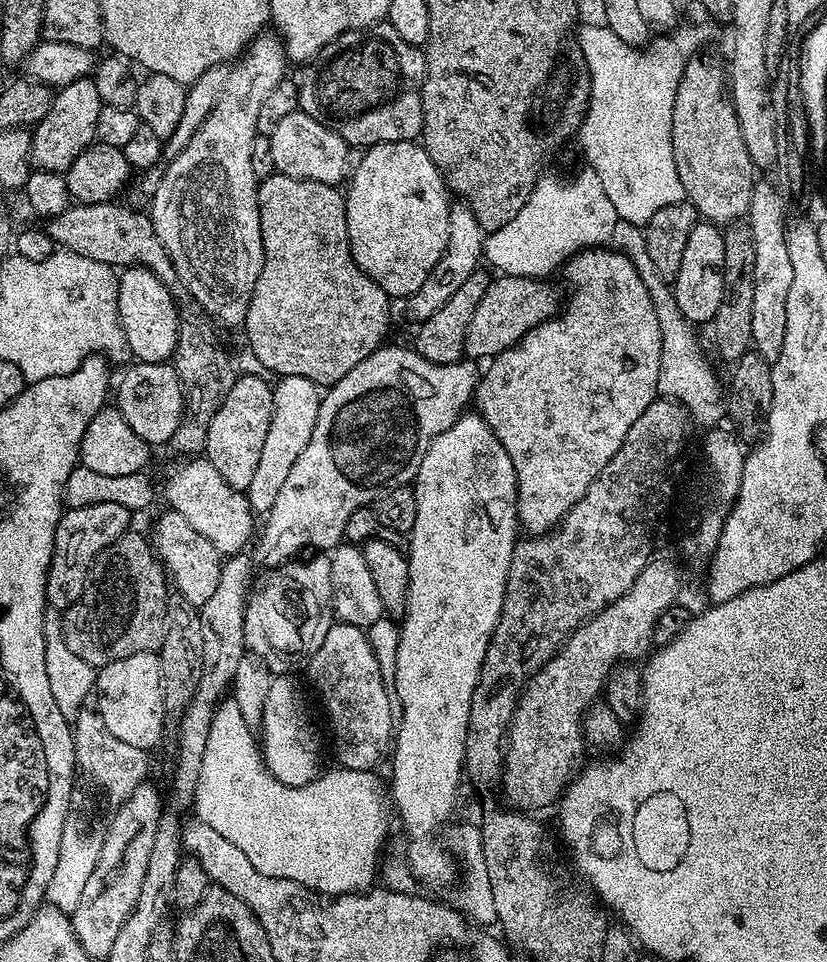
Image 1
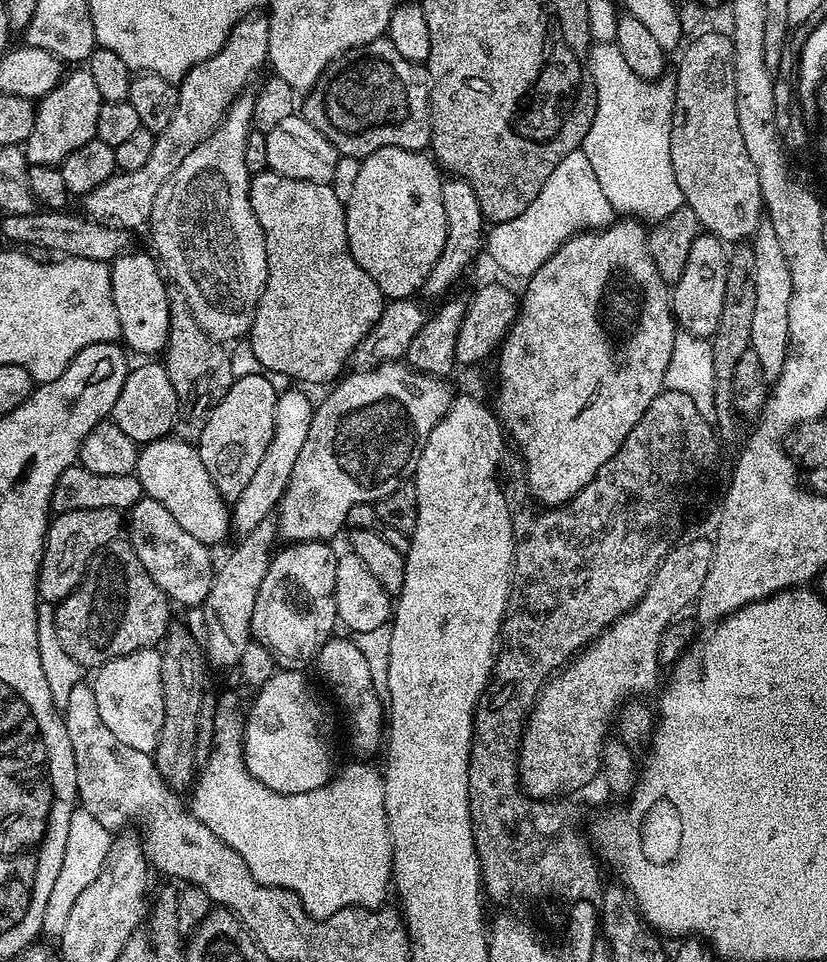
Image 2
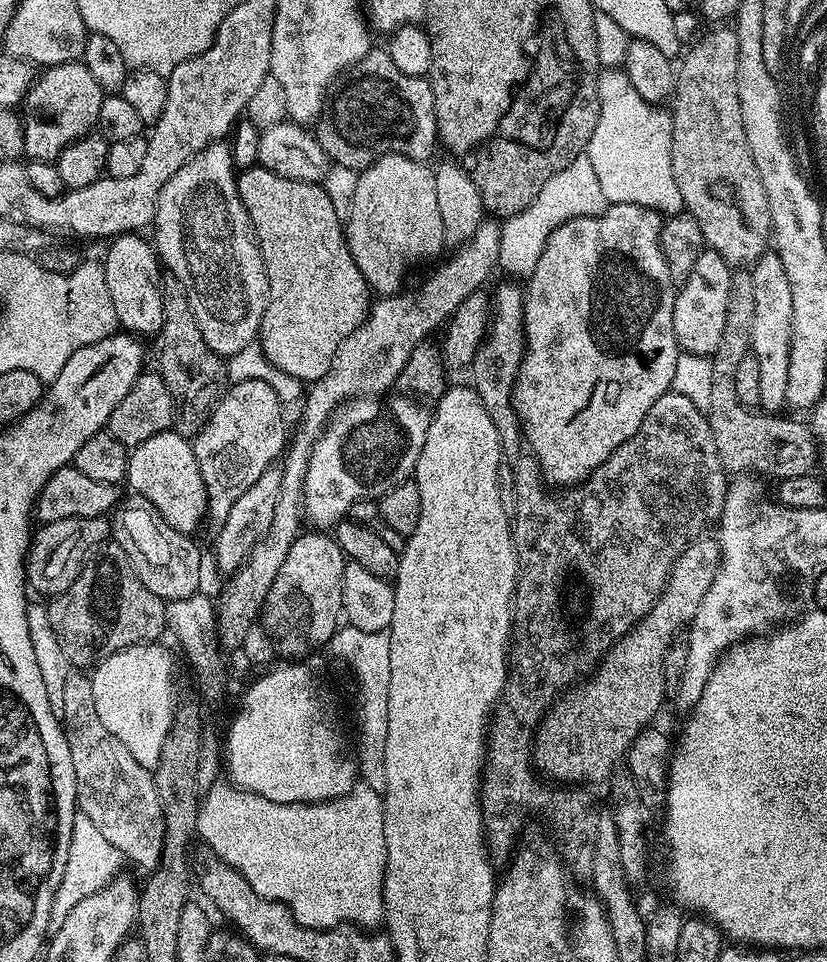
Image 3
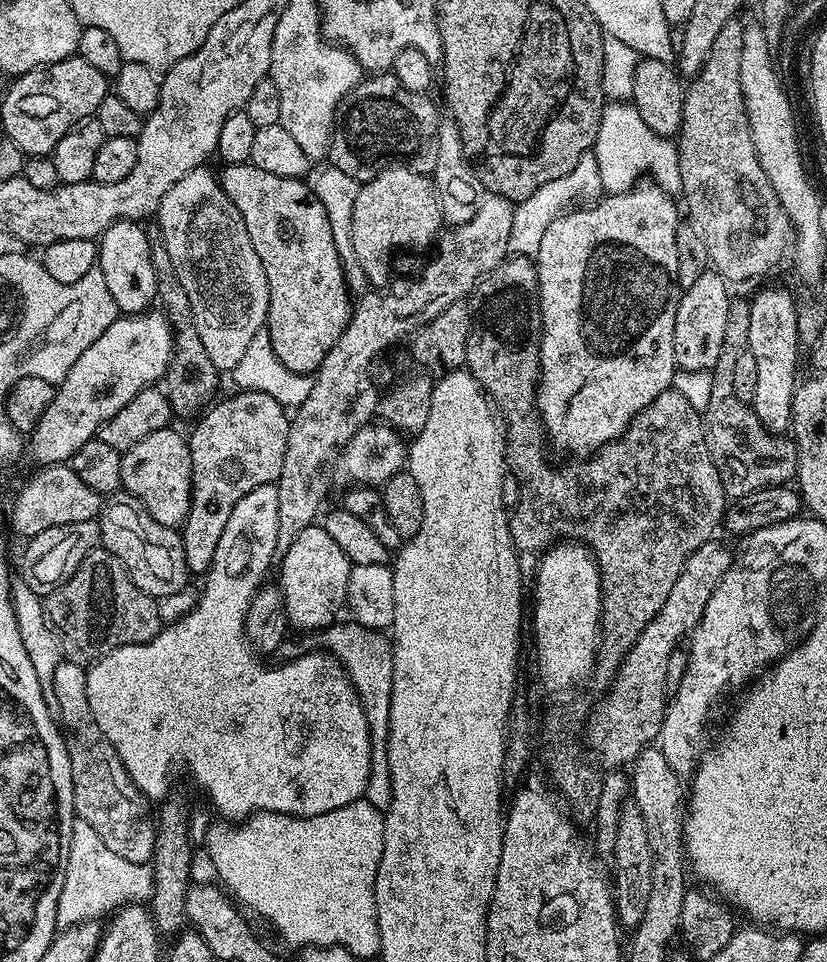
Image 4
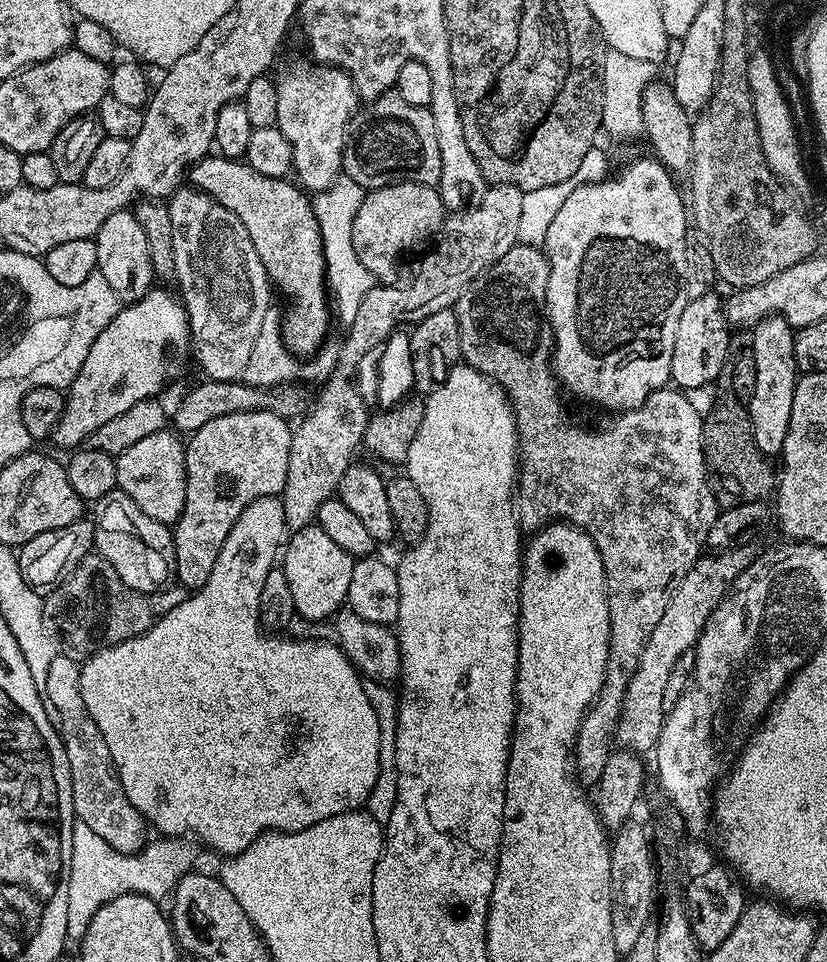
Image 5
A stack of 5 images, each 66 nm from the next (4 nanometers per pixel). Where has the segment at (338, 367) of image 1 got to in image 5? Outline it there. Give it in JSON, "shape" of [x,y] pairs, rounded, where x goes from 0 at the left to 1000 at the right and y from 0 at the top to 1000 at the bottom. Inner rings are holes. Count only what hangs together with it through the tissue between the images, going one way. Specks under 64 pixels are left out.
{"shape":[[[265,160],[247,162],[232,172],[230,191],[273,214],[297,235],[328,296],[348,311],[340,339],[345,360],[358,372],[383,367],[399,347],[399,305],[393,291],[389,243],[374,201],[352,186],[322,185],[294,165]]]}

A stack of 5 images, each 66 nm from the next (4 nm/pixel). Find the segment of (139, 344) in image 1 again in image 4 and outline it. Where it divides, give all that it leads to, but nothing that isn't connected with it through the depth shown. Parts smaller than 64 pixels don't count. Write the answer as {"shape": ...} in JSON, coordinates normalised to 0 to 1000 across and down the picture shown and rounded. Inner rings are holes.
{"shape":[[[144,229],[134,233],[119,246],[119,277],[128,289],[128,298],[133,300],[141,321],[150,326],[180,323],[189,312],[189,291],[186,274],[183,272],[183,252],[180,242],[174,241],[174,236],[173,232],[162,229]]]}

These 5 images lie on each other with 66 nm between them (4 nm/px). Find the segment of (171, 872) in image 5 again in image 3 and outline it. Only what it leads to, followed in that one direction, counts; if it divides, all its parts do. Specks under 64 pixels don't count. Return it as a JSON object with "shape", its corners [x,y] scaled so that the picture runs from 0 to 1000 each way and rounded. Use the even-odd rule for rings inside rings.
{"shape":[[[93,843],[87,862],[85,863],[85,884],[80,888],[80,904],[75,909],[75,915],[65,929],[65,938],[60,942],[60,956],[58,958],[59,970],[73,966],[75,958],[80,958],[80,950],[99,938],[99,933],[109,933],[119,925],[123,925],[129,919],[146,910],[148,891],[128,871],[123,871],[119,859],[104,850],[104,846]]]}

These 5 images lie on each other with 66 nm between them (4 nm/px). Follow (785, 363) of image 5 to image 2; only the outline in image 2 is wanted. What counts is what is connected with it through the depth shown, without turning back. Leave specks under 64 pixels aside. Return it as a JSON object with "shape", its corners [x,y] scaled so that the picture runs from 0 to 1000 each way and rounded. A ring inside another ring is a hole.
{"shape":[[[920,232],[914,244],[908,246],[907,257],[912,260],[912,339],[907,364],[917,368],[925,395],[937,397],[941,389],[946,389],[955,356],[955,279],[950,277],[950,266],[946,264],[946,256],[932,233]]]}

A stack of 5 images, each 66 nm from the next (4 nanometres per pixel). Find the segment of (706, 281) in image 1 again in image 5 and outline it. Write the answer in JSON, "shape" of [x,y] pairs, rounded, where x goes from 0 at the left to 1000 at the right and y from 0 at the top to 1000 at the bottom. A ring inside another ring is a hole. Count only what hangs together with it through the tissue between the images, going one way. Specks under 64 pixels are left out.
{"shape":[[[865,302],[851,304],[848,308],[838,308],[828,315],[825,326],[820,331],[820,343],[815,343],[815,368],[810,371],[811,398],[823,405],[849,405],[860,395],[871,391],[871,386],[877,386],[881,377],[880,370],[880,344],[883,338],[875,326],[875,312],[866,309]]]}

